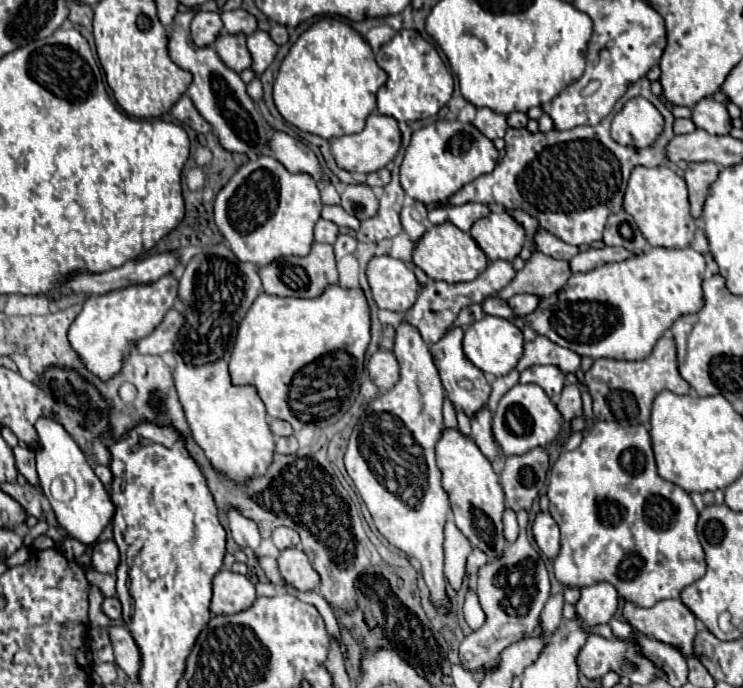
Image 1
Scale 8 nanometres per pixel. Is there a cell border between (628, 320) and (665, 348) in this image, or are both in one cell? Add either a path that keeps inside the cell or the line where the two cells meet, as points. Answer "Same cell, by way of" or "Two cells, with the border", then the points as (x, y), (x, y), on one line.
Two cells, with the border (594, 359), (643, 360), (643, 358), (647, 358), (651, 354), (659, 338), (662, 338), (669, 332)

